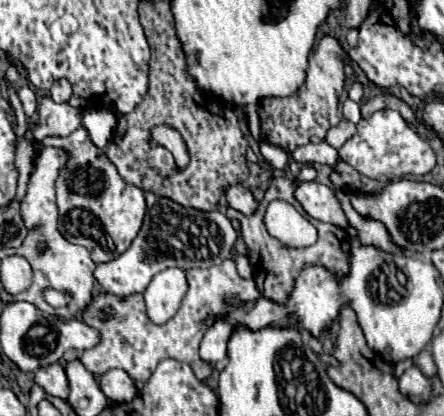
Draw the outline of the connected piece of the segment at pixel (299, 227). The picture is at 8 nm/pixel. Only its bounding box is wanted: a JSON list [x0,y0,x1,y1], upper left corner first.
[264,200,318,248]

